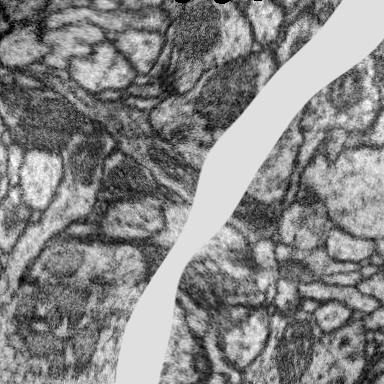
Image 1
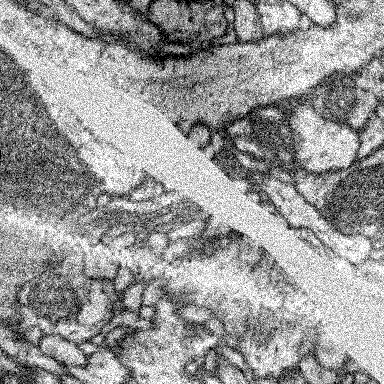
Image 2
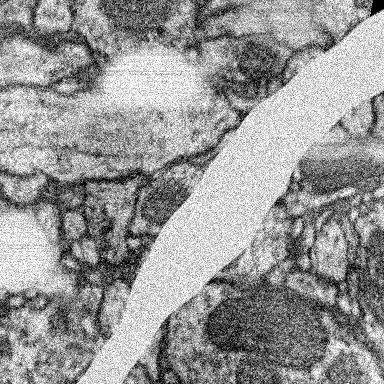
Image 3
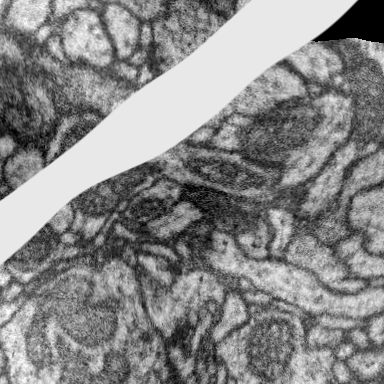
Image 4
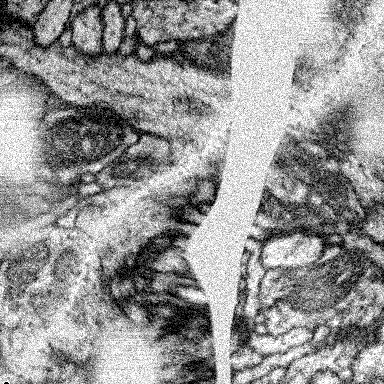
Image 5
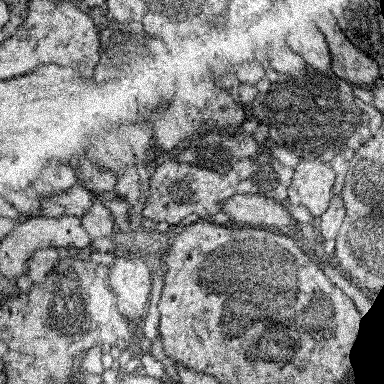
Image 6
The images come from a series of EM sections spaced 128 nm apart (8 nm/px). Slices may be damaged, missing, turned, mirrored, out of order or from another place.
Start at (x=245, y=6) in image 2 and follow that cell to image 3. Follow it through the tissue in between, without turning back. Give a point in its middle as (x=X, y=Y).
(x=236, y=24)

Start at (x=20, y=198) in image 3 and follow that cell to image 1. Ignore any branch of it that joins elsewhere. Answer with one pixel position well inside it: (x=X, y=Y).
(x=342, y=248)

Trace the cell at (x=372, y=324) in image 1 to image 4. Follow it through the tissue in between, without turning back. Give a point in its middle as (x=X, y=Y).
(x=383, y=328)

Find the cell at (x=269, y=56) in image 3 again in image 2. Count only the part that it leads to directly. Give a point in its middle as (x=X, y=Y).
(x=281, y=17)

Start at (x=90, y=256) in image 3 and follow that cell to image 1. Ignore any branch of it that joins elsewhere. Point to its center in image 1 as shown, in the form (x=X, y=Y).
(x=267, y=271)

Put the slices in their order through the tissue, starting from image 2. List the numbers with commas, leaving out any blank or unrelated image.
2, 5, 4, 1, 6, 3

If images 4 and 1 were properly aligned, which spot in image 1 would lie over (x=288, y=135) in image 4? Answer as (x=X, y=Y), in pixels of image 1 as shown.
(x=237, y=92)

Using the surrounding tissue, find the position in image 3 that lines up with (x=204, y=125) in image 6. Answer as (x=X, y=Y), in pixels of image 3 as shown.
(x=194, y=134)

